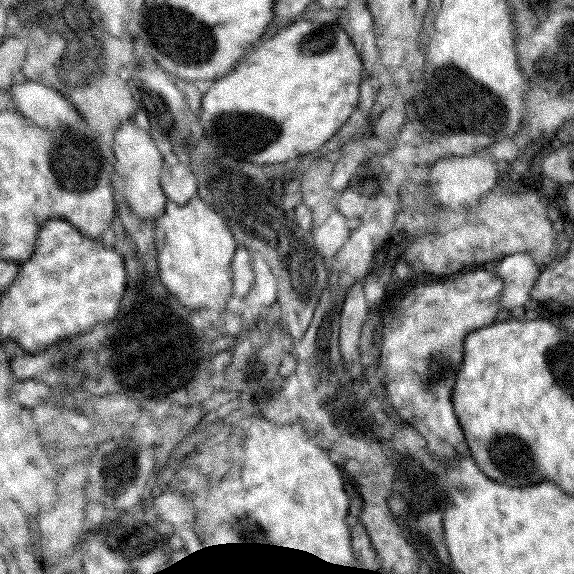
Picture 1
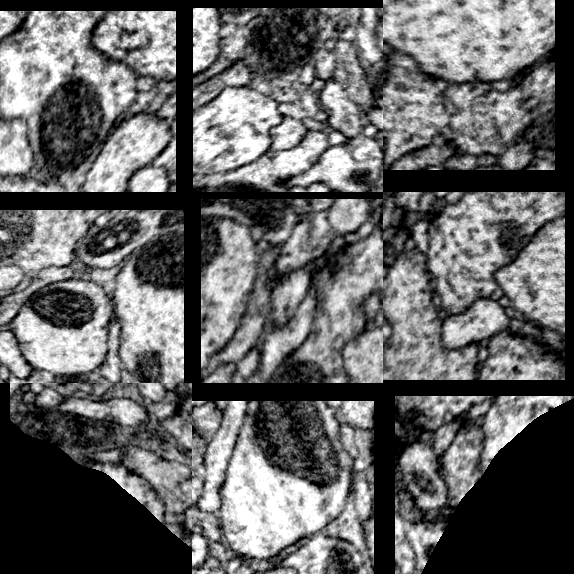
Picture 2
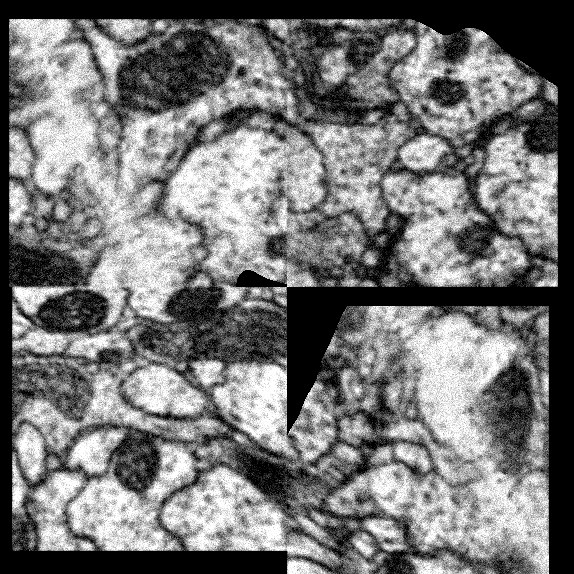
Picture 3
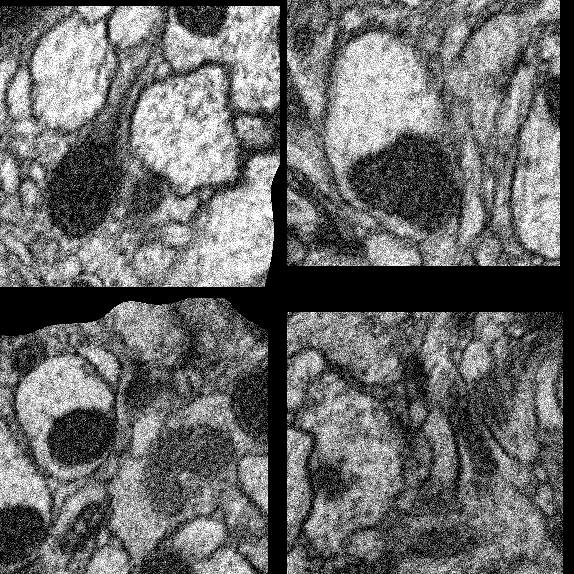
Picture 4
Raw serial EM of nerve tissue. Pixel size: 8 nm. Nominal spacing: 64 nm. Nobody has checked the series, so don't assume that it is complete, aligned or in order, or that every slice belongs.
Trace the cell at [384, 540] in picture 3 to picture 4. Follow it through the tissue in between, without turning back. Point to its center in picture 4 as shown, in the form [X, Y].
[519, 93]

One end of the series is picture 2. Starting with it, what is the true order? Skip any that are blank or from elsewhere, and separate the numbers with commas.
2, 4, 1, 3

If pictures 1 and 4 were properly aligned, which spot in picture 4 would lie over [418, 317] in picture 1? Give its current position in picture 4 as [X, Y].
[367, 426]

